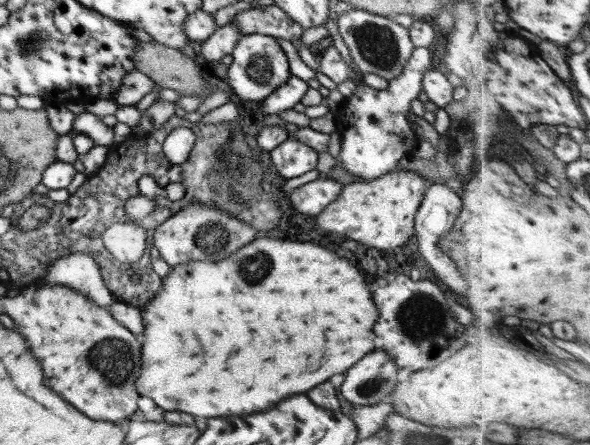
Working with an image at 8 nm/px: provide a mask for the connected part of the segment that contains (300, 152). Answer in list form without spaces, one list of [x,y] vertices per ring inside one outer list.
[[[295,138],[283,140],[268,153],[277,174],[285,181],[313,170],[317,163],[317,152]]]

